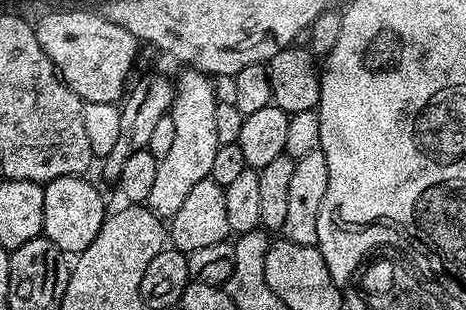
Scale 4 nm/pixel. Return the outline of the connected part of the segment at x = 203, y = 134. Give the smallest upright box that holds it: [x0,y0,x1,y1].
[147,70,219,218]

